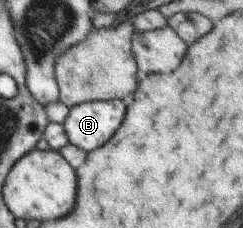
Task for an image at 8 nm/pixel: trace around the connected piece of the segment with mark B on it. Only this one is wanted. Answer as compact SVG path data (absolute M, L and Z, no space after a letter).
M119 99L72 106L63 124L68 142L86 153L105 144L121 126L125 104Z

